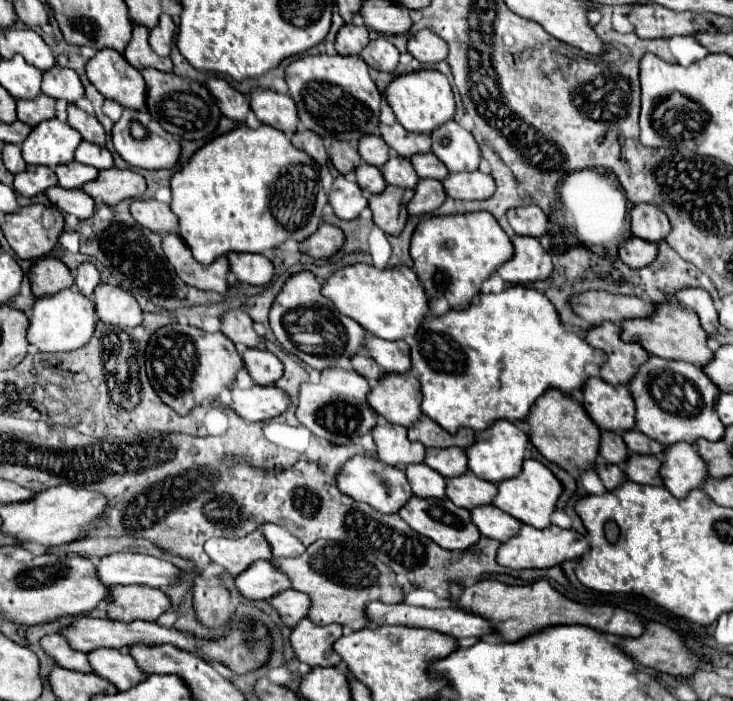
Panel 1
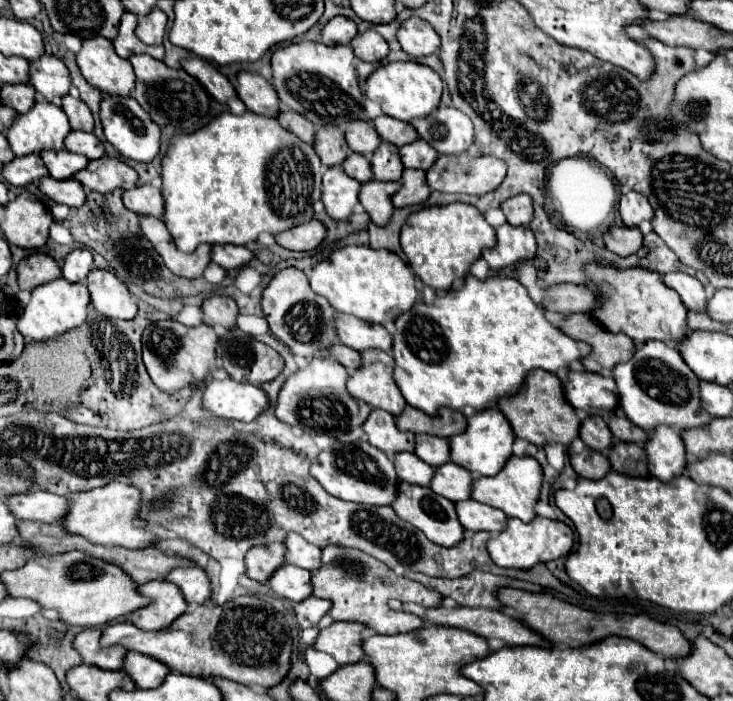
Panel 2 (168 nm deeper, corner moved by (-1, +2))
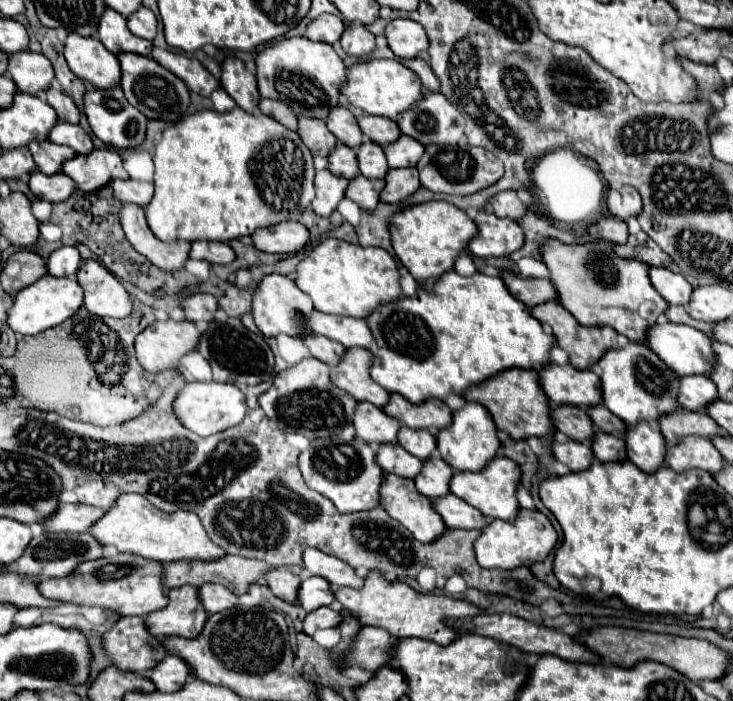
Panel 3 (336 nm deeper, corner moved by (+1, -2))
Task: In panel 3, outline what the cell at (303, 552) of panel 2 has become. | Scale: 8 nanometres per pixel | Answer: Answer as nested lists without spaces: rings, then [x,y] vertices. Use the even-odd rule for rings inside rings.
[[[308,548],[304,552],[304,564],[306,564],[308,574],[326,578],[334,588],[342,588],[342,586],[362,588],[362,584],[364,584],[364,578],[358,576],[352,566],[348,566],[346,562],[342,562],[336,556],[322,554],[316,548]]]

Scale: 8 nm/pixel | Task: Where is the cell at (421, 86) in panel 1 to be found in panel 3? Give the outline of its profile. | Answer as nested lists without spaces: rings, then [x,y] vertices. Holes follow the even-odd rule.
[[[366,60],[366,62],[356,62],[348,68],[346,74],[346,84],[342,88],[342,96],[346,100],[376,116],[386,116],[386,118],[396,118],[400,112],[410,108],[414,102],[422,98],[422,84],[420,78],[406,66],[402,66],[398,60]]]

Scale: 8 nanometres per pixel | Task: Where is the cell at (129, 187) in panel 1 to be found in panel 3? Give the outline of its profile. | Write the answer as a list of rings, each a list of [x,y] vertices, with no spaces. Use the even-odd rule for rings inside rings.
[[[94,148],[88,156],[76,154],[72,160],[62,164],[62,172],[68,174],[74,184],[84,192],[100,190],[102,186],[110,184],[114,178],[126,180],[128,174],[122,168],[122,158],[114,150],[100,150]]]

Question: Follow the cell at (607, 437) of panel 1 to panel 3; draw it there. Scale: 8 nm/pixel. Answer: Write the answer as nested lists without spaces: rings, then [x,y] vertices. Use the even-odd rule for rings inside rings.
[[[552,406],[550,408],[550,418],[554,422],[554,428],[562,434],[566,434],[568,438],[582,442],[582,444],[590,444],[592,436],[594,436],[594,426],[590,416],[578,408],[578,406]]]

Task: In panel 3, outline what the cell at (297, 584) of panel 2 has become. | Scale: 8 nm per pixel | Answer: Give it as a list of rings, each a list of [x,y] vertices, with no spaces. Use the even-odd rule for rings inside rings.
[[[310,576],[302,582],[300,590],[298,590],[298,602],[306,612],[318,610],[322,606],[332,606],[334,602],[334,594],[330,588],[330,582],[326,582],[324,578],[318,576]]]

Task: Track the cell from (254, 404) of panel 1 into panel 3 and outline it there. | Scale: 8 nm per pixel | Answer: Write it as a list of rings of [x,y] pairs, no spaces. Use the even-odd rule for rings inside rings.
[[[214,380],[212,382],[188,382],[178,392],[172,408],[174,408],[174,416],[178,418],[178,422],[198,436],[212,436],[226,428],[232,428],[240,424],[246,414],[246,402],[244,402],[242,390],[238,386],[220,384]]]

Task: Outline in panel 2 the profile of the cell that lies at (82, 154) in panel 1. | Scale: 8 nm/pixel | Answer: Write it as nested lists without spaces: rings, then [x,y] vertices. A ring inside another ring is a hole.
[[[72,130],[64,140],[64,148],[74,154],[84,154],[88,160],[98,160],[104,156],[104,146],[92,132]]]

